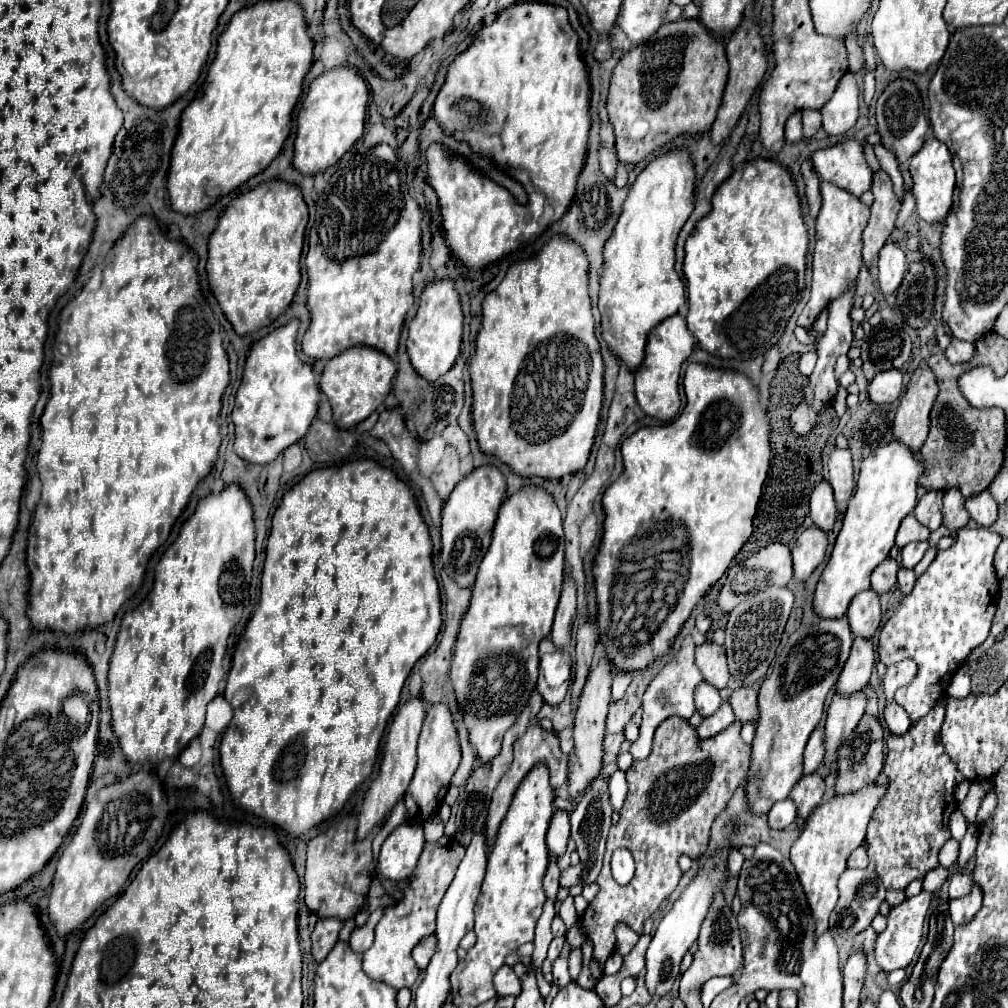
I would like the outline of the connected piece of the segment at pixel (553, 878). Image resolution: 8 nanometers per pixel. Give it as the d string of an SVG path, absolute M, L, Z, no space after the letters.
M551 856L551 858L549 858L547 872L545 872L545 880L543 880L547 898L549 898L549 896L557 896L557 892L559 892L559 874L561 874L561 870L559 870L559 866L557 866L557 858Z

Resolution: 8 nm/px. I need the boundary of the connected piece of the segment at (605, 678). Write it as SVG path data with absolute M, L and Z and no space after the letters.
M601 658L599 664L591 670L587 684L583 688L583 694L579 698L577 704L577 712L575 712L575 732L573 732L573 740L575 746L569 754L569 794L577 800L583 796L585 788L589 788L589 784L601 774L603 768L603 736L605 736L605 716L607 716L607 708L611 702L611 664L607 658Z

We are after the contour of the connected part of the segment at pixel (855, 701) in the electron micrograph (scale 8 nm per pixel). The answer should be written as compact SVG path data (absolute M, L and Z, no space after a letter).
M855 692L851 696L833 696L829 712L827 712L827 720L825 720L825 768L829 768L831 764L837 762L837 752L843 746L843 740L847 740L847 736L855 730L855 726L859 724L861 716L865 714L865 706L867 706L867 698L863 692Z

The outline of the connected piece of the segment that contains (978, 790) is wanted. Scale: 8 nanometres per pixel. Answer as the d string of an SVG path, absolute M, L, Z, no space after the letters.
M971 784L967 798L965 798L963 804L959 806L959 810L963 812L963 816L965 816L965 820L967 820L969 824L975 824L975 816L977 816L977 810L979 810L979 806L981 806L981 796L983 796L983 794L985 794L985 790L983 790L981 784Z

